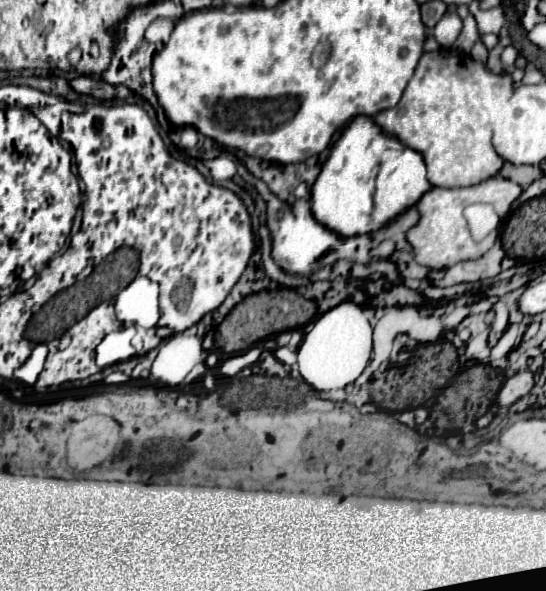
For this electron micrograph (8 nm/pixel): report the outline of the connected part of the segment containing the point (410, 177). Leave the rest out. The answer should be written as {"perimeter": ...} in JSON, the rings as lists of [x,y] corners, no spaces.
{"perimeter":[[[360,115],[352,119],[334,143],[328,161],[312,185],[312,213],[338,235],[372,233],[416,205],[430,189],[422,153],[406,147],[398,137],[384,133],[372,117]]]}

